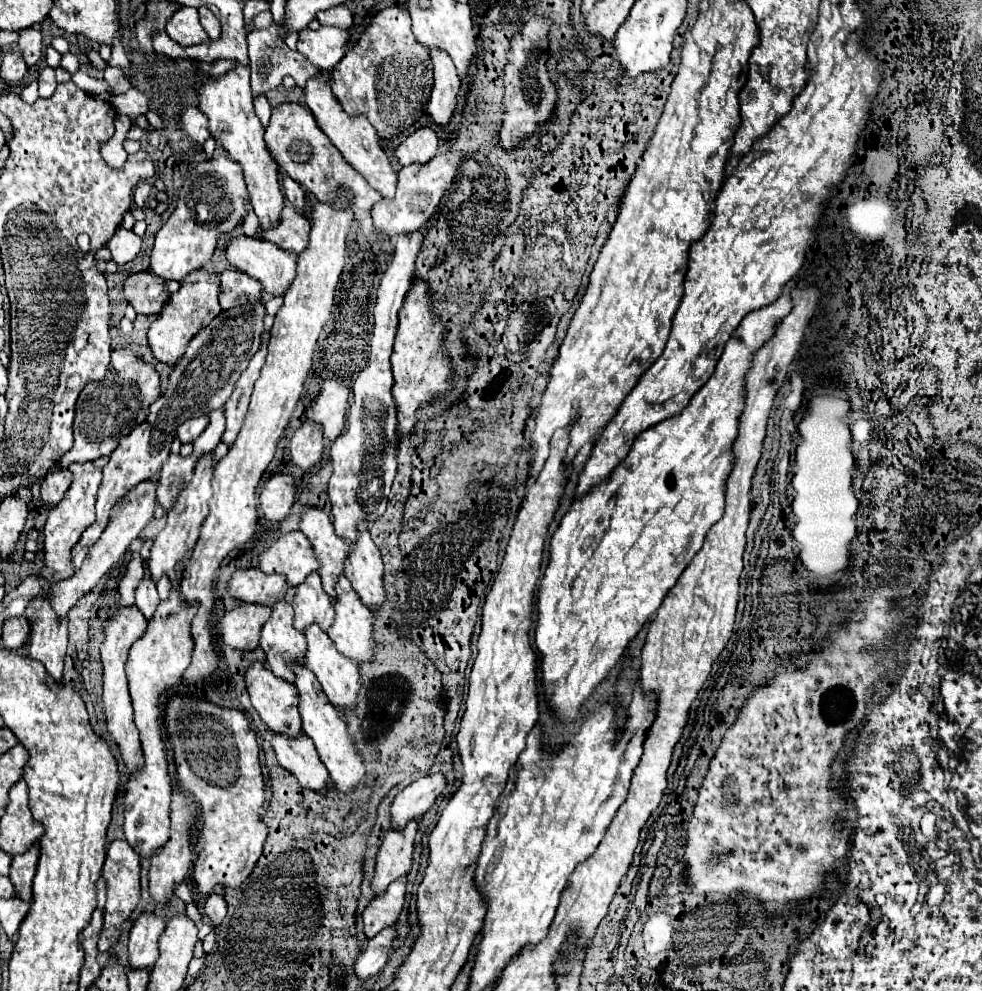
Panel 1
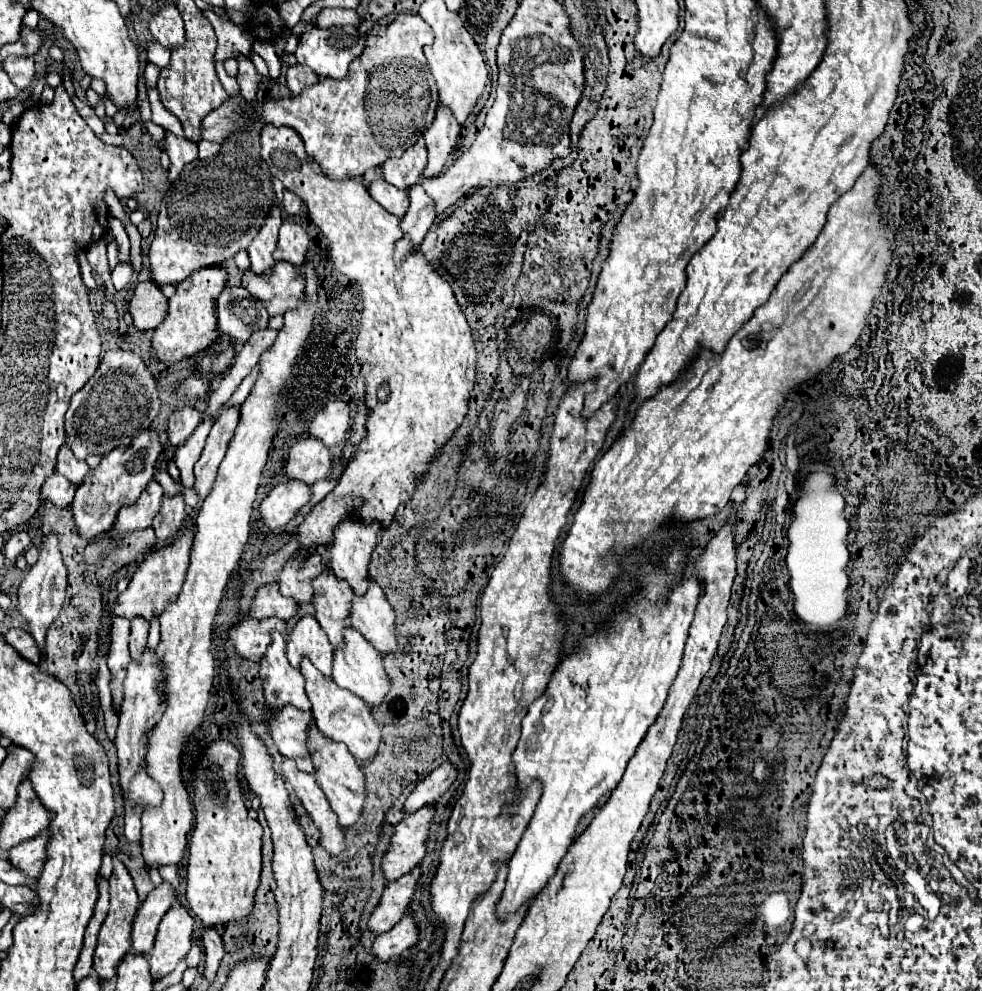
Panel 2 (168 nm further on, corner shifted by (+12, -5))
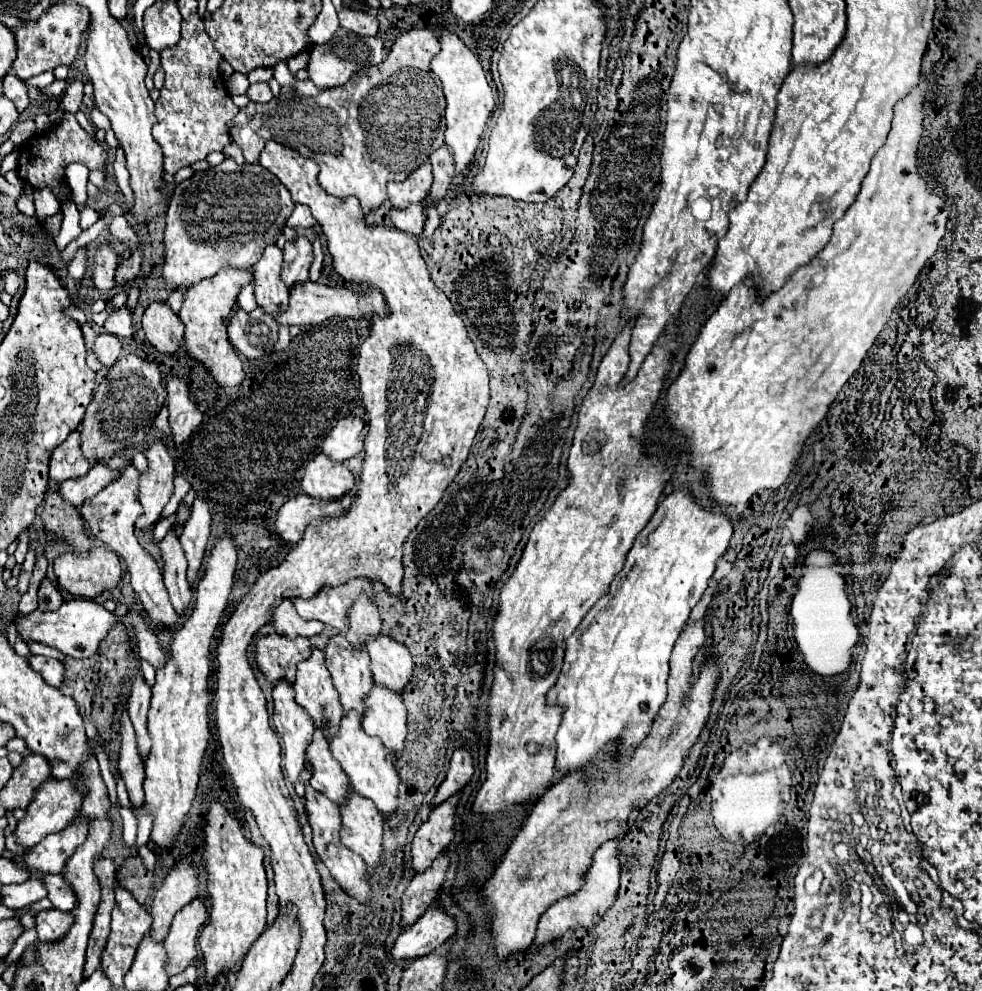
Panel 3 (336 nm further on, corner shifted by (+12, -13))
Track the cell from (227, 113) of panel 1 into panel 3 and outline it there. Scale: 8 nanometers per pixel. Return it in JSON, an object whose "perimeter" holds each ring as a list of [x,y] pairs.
{"perimeter":[[[268,246],[264,250],[262,260],[252,270],[254,270],[254,296],[258,306],[272,318],[280,316],[288,308],[288,288],[280,278],[282,270],[280,248]]]}

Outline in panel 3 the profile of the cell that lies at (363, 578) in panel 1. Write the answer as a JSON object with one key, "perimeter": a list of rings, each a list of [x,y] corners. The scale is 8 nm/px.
{"perimeter":[[[380,634],[380,638],[368,640],[368,654],[374,684],[402,694],[412,678],[412,656],[408,648]]]}

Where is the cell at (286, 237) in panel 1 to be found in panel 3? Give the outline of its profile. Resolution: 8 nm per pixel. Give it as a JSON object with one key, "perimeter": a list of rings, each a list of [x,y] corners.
{"perimeter":[[[300,236],[296,242],[288,242],[284,250],[284,266],[282,266],[282,280],[288,288],[296,284],[304,284],[308,280],[308,270],[312,266],[314,254],[312,244],[308,238]]]}

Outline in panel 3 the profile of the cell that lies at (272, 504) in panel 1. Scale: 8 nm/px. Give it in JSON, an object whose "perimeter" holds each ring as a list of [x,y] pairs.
{"perimeter":[[[300,494],[296,498],[290,498],[276,516],[276,530],[282,540],[286,542],[300,542],[306,526],[320,518],[336,518],[348,510],[342,500],[318,500],[306,494]]]}

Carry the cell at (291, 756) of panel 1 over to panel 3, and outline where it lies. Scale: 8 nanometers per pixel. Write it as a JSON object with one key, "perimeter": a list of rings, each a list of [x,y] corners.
{"perimeter":[[[308,786],[306,790],[306,810],[308,810],[308,822],[314,830],[314,848],[320,856],[320,860],[324,862],[324,866],[330,870],[330,874],[336,878],[336,882],[342,886],[342,890],[346,894],[350,894],[352,898],[356,898],[360,904],[370,900],[370,876],[368,876],[368,866],[366,862],[354,854],[352,850],[348,850],[342,842],[340,842],[340,826],[342,826],[342,818],[340,818],[340,810],[338,806],[324,798],[324,794],[316,794],[316,790],[312,790]]]}

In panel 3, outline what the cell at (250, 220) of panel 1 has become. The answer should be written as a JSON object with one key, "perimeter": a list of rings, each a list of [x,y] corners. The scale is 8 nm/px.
{"perimeter":[[[252,284],[244,286],[244,290],[240,292],[238,306],[240,306],[244,312],[252,312],[252,310],[256,310],[256,300],[254,300],[254,286],[252,286]]]}

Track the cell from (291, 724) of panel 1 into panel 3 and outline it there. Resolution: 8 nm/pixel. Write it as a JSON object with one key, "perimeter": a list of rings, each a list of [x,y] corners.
{"perimeter":[[[320,730],[314,732],[314,738],[308,746],[308,758],[312,762],[312,780],[310,786],[330,798],[336,804],[344,804],[350,790],[350,780],[340,768],[340,762],[330,754],[328,742]]]}

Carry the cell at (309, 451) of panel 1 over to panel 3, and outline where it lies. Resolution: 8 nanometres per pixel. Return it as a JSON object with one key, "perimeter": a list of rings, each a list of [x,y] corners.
{"perimeter":[[[318,454],[308,462],[304,480],[300,484],[302,492],[314,498],[342,498],[356,486],[354,474],[340,462],[326,458],[326,454]]]}

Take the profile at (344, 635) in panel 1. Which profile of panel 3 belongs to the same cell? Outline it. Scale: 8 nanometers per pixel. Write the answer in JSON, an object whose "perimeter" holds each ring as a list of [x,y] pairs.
{"perimeter":[[[374,686],[372,694],[368,694],[368,714],[364,714],[362,728],[368,736],[380,738],[394,754],[404,750],[408,726],[402,698],[390,690]]]}

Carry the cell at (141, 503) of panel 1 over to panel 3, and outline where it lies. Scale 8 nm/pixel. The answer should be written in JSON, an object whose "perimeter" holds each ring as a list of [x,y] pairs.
{"perimeter":[[[162,440],[146,450],[148,470],[140,474],[142,516],[136,520],[138,530],[148,530],[160,518],[164,506],[174,494],[174,460]]]}

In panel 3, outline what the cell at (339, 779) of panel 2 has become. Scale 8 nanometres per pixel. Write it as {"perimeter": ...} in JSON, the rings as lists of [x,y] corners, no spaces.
{"perimeter":[[[350,790],[348,802],[340,806],[342,814],[342,844],[352,852],[360,854],[370,868],[378,868],[384,848],[384,816],[368,802]]]}

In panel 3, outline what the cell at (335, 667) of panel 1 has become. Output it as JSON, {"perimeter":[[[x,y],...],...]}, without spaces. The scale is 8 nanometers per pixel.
{"perimeter":[[[348,714],[342,718],[336,738],[330,738],[328,744],[332,756],[342,764],[342,770],[348,774],[352,788],[360,796],[372,800],[384,818],[390,818],[398,808],[398,784],[400,784],[400,774],[394,766],[396,758],[392,758],[394,754],[390,750],[384,750],[384,746],[380,746],[376,738],[364,734],[360,718],[356,718],[356,714]]]}

